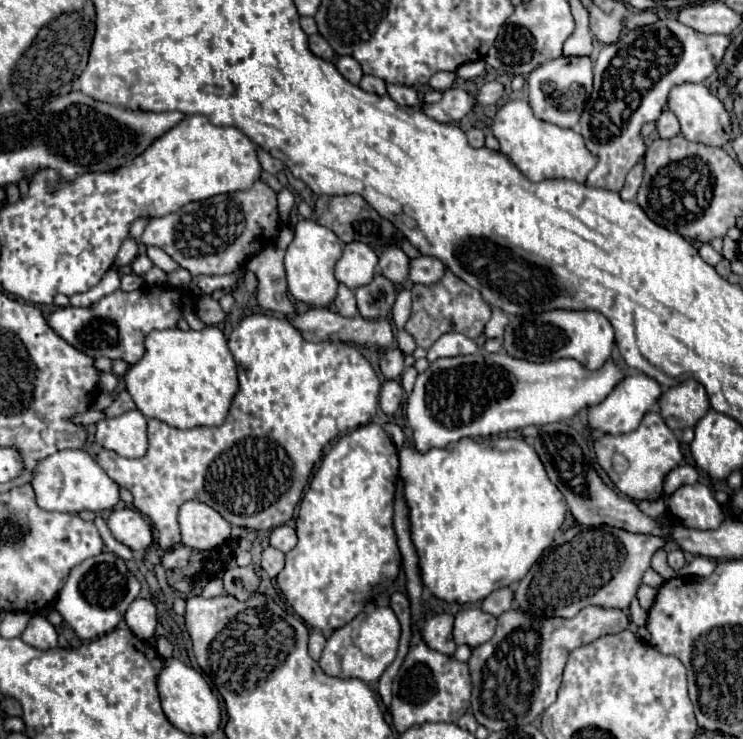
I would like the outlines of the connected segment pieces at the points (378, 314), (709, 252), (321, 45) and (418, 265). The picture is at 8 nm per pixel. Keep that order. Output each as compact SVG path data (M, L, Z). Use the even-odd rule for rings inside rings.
M377 274L373 282L355 290L359 314L367 320L385 320L397 298L397 284L389 278Z
M703 244L703 246L699 248L699 254L701 254L701 258L703 258L707 264L711 264L711 266L715 266L715 264L723 258L719 252L713 250L711 244Z
M319 34L309 36L309 50L311 50L315 56L325 58L325 60L333 60L333 58L335 58L335 52L333 52L331 46L327 44L327 40L321 38Z
M417 256L409 262L409 280L413 284L435 284L443 276L443 262L433 256Z

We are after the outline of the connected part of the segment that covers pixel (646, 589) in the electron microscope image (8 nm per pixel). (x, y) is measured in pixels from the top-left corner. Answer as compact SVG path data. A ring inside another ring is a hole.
M641 584L641 586L639 586L637 598L639 598L639 604L641 604L643 610L649 610L649 608L651 608L651 604L653 604L653 600L655 600L655 594L657 594L657 590L651 588L651 586L647 586L647 584Z

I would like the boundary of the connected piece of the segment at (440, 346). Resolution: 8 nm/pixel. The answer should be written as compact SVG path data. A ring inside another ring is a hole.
M449 332L449 334L443 334L431 346L431 350L427 352L427 360L435 362L437 358L443 358L443 356L461 356L461 354L477 354L477 352L479 348L471 338L467 338L461 332Z

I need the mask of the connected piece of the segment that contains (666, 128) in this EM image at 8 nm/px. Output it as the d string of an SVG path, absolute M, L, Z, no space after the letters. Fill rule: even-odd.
M663 110L663 114L659 116L659 120L655 122L657 124L657 134L659 138L675 138L679 134L679 122L675 118L673 112L669 110Z

